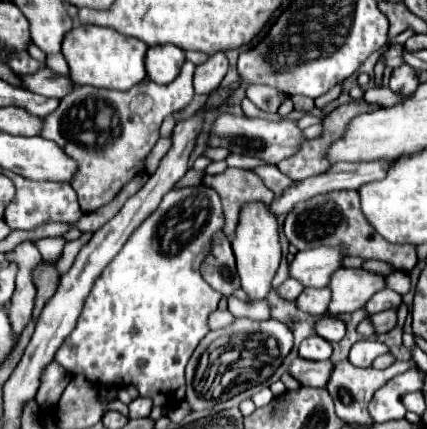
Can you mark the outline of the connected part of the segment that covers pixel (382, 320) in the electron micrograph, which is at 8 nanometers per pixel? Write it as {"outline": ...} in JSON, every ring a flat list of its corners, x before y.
{"outline":[[388,309,388,311,376,313,376,315,372,315,370,319,372,319,372,323,374,323,378,335,380,335,380,333,386,333,386,331,390,331,390,329,394,329,394,327,396,327,396,321,398,321,396,309]]}

